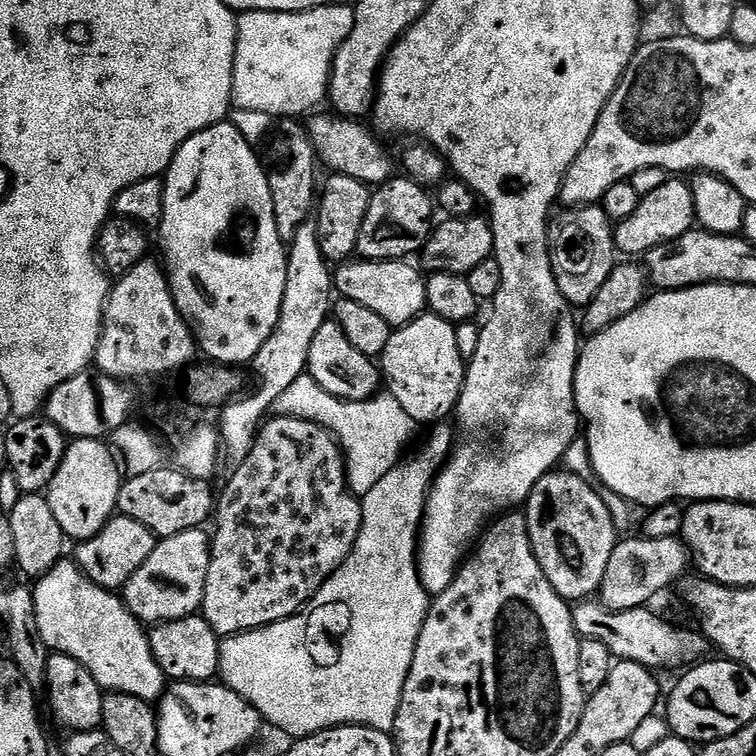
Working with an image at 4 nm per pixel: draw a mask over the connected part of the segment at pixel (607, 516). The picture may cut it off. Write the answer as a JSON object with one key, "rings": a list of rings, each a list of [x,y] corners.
{"rings":[[[551,470],[543,476],[534,486],[526,505],[526,515],[528,518],[528,533],[534,554],[538,558],[538,566],[546,574],[550,586],[558,590],[562,599],[569,602],[580,602],[591,594],[599,593],[603,576],[607,572],[610,563],[610,556],[614,553],[618,543],[618,529],[610,510],[606,506],[603,495],[599,491],[595,492],[587,483],[585,477],[576,476],[571,470],[558,472]]]}

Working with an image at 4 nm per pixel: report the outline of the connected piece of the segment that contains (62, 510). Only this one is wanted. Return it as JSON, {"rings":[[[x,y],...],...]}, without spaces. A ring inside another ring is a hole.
{"rings":[[[73,439],[65,447],[56,476],[47,486],[50,510],[54,510],[54,518],[58,518],[58,526],[62,526],[69,541],[94,538],[117,515],[116,503],[122,483],[122,468],[113,449],[109,445],[108,449],[106,445],[104,440]]]}

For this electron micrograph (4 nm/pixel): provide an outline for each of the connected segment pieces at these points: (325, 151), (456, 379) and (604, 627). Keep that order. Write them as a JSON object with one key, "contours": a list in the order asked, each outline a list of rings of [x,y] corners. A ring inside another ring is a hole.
{"contours":[[[[315,113],[309,117],[306,127],[312,145],[315,146],[317,159],[331,173],[344,173],[347,177],[358,178],[369,186],[379,186],[393,177],[394,162],[389,152],[379,142],[380,139],[370,128],[369,130],[361,121],[339,114]]],[[[421,314],[408,324],[397,327],[392,333],[390,342],[386,342],[386,350],[378,358],[378,367],[387,391],[394,398],[398,398],[402,410],[406,410],[406,414],[410,414],[410,418],[417,425],[432,424],[435,420],[446,419],[447,416],[449,419],[455,413],[456,404],[460,401],[464,389],[466,362],[462,354],[458,354],[456,325],[450,321],[440,316]]],[[[580,602],[572,608],[572,621],[576,633],[582,638],[595,638],[598,642],[605,643],[616,660],[638,662],[653,670],[661,670],[660,668],[684,670],[701,663],[709,655],[710,645],[703,631],[695,627],[678,628],[670,621],[655,616],[650,610],[651,607],[616,612],[614,609],[604,607],[600,602],[588,603],[592,602]]]]}

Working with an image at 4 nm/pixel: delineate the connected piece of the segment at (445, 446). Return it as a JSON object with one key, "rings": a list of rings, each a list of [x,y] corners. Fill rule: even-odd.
{"rings":[[[436,432],[429,434],[428,444],[428,452],[401,459],[362,498],[362,526],[351,554],[295,616],[220,641],[219,679],[246,698],[267,723],[269,720],[291,738],[313,736],[327,728],[341,728],[343,724],[363,724],[365,728],[386,733],[396,727],[406,674],[430,603],[428,591],[420,581],[418,563],[424,506],[437,472],[454,448],[453,441],[440,440]]]}

